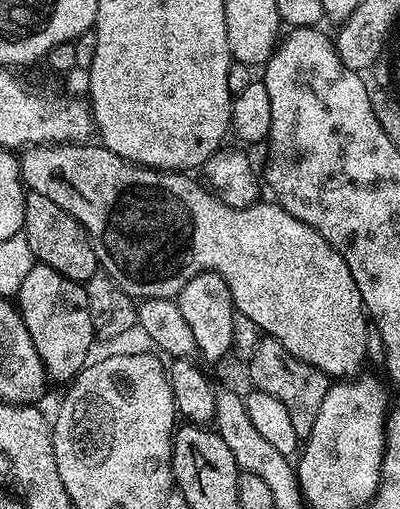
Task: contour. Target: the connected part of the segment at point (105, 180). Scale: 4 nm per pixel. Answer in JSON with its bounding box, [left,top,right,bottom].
[19,143,371,377]

